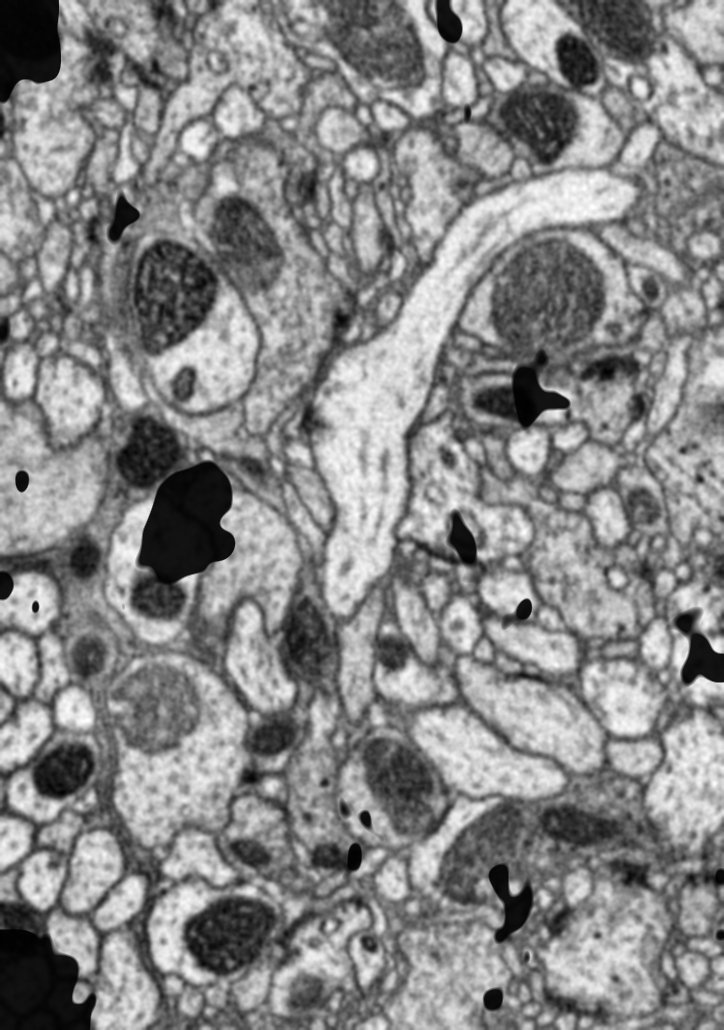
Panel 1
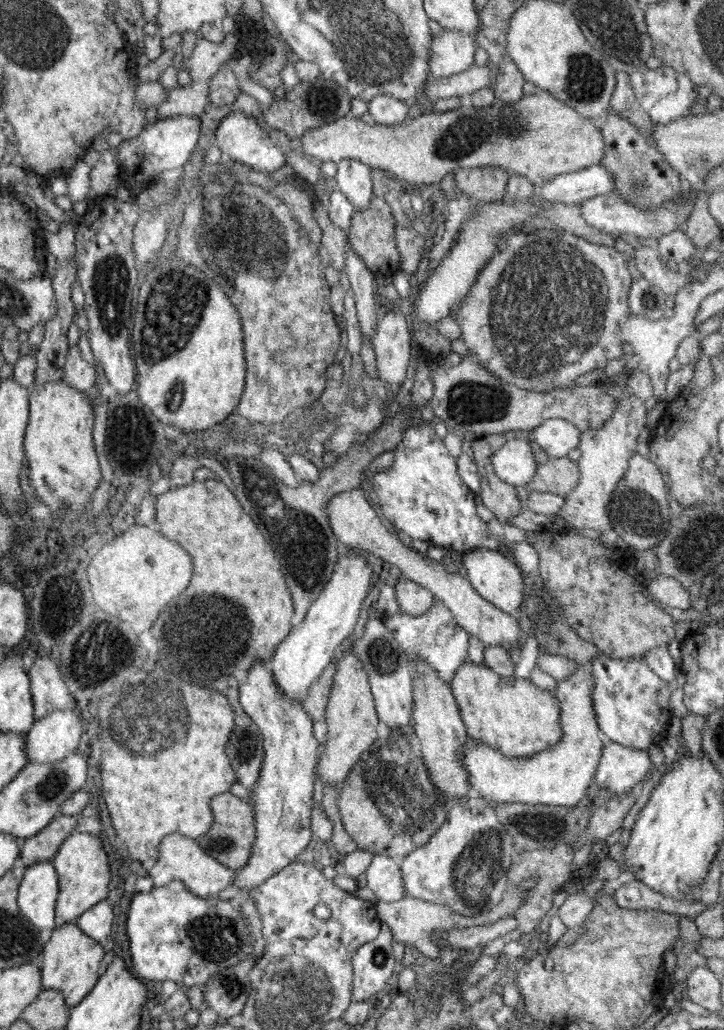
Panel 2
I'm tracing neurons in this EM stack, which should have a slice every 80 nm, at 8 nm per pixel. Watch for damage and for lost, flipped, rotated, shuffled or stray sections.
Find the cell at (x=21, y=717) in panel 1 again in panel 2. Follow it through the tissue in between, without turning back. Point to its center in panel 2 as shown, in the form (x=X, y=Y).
(x=7, y=756)

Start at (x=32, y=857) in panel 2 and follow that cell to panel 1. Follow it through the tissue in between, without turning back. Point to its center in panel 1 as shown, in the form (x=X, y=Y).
(x=61, y=835)

